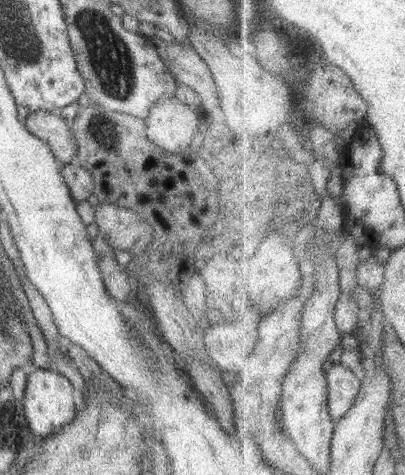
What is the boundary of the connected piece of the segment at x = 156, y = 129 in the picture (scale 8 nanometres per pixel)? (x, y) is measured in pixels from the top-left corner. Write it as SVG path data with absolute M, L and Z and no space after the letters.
M164 97L149 109L149 115L145 118L146 136L170 154L181 154L183 150L189 152L194 134L203 129L196 109L190 109L175 97Z

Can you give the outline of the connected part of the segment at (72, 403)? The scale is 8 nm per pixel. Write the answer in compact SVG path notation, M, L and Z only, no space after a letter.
M33 367L28 371L22 408L30 430L36 437L48 438L60 432L60 428L75 419L78 407L77 390L65 376L53 372L50 368Z

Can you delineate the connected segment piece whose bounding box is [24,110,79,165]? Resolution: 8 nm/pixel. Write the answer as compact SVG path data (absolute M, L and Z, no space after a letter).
M45 110L31 112L24 122L28 132L43 140L64 165L75 163L79 146L67 119Z

